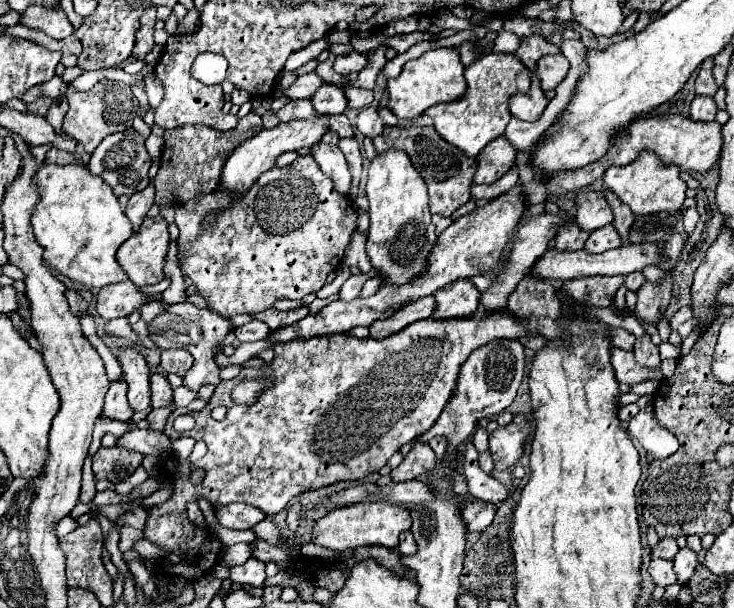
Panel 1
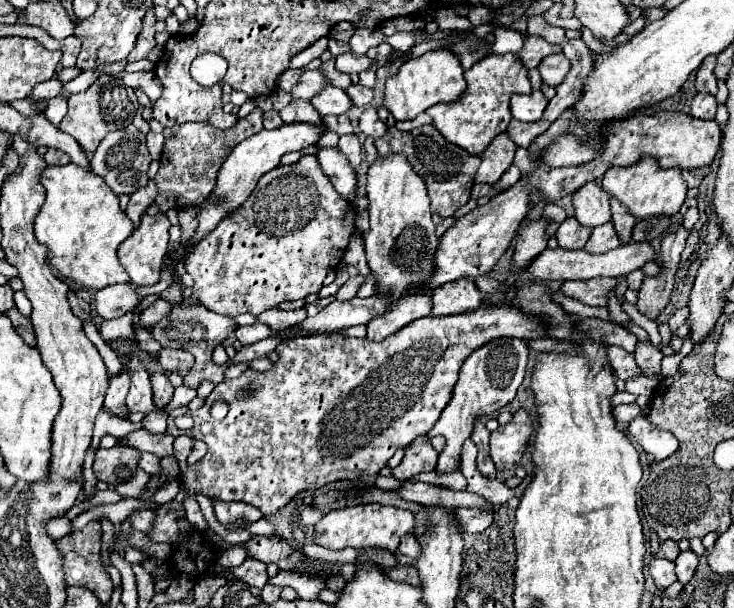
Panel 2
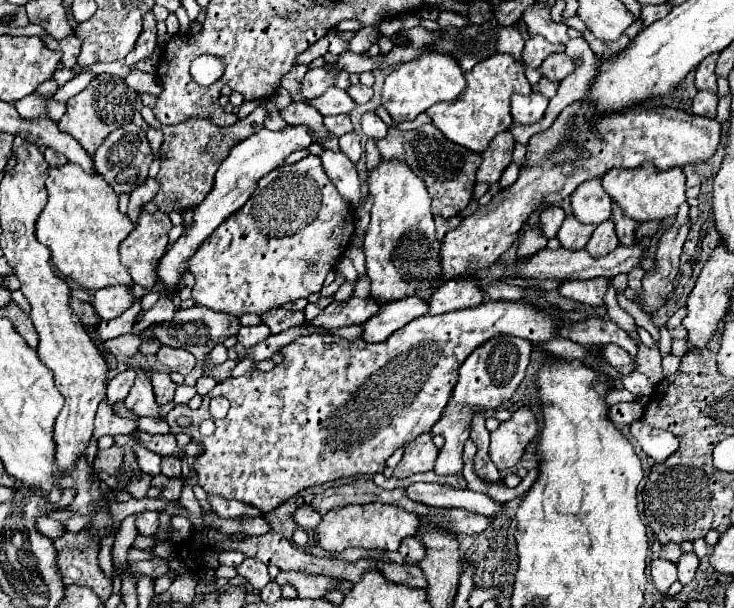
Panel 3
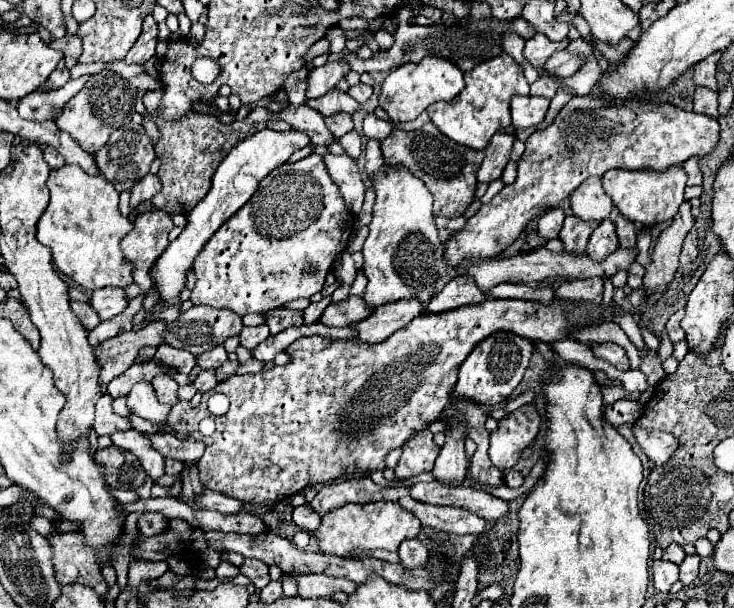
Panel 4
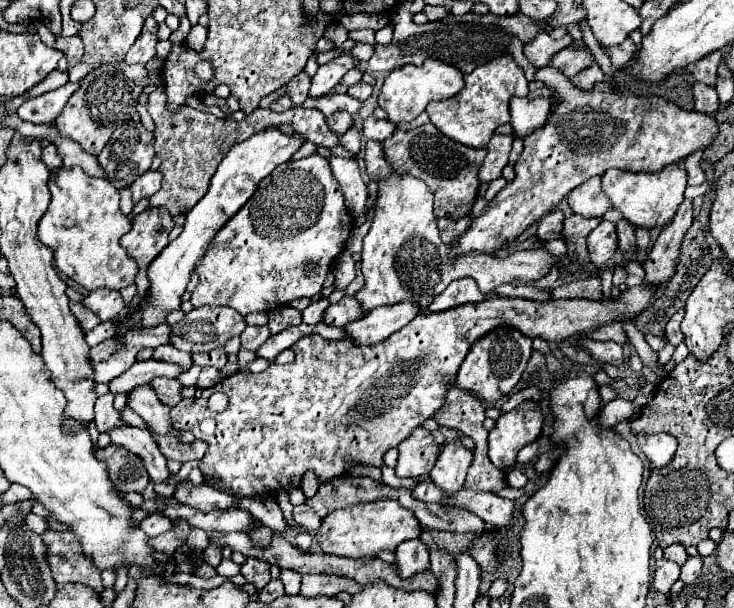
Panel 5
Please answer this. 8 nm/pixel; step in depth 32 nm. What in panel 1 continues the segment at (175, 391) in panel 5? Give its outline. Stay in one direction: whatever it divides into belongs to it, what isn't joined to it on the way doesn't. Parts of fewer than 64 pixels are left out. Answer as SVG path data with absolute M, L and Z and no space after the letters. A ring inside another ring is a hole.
M152 374L150 376L150 388L152 388L152 408L170 406L170 402L172 402L172 386L166 380L164 374Z

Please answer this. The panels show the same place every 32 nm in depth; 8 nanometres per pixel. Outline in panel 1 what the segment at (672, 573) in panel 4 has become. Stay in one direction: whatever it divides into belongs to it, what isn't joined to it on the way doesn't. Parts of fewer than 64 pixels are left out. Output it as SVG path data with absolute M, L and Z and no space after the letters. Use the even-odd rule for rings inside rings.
M656 558L656 560L650 560L650 566L648 566L648 572L654 580L656 586L670 586L676 582L676 574L672 570L672 562L668 560L662 560L662 558Z

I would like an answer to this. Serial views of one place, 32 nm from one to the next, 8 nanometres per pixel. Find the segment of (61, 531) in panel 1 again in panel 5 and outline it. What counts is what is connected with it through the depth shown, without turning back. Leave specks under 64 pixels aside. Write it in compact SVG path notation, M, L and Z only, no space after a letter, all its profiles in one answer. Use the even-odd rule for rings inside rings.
M36 514L26 516L26 518L24 518L24 526L30 528L32 532L36 532L36 534L42 534L42 532L48 528L46 522L44 522L44 518L42 518L42 516L36 516Z

